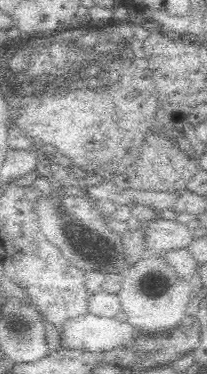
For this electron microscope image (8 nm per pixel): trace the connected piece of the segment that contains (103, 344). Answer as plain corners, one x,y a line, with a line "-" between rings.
82,314
68,318
58,328
60,342
66,348
82,350
110,350
122,344
130,344
134,330
128,322
118,322
114,318
102,318
94,314

